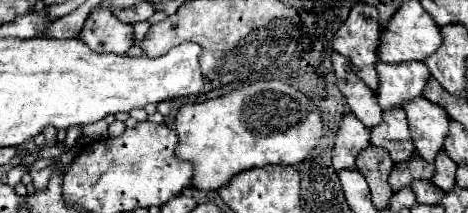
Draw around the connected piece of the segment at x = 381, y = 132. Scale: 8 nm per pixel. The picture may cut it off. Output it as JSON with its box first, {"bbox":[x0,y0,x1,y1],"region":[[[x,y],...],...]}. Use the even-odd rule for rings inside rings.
{"bbox":[371,107,415,163],"region":[[[401,107],[395,111],[383,111],[383,121],[379,127],[371,129],[371,143],[387,149],[395,163],[405,163],[409,157],[413,157],[415,145]]]}

